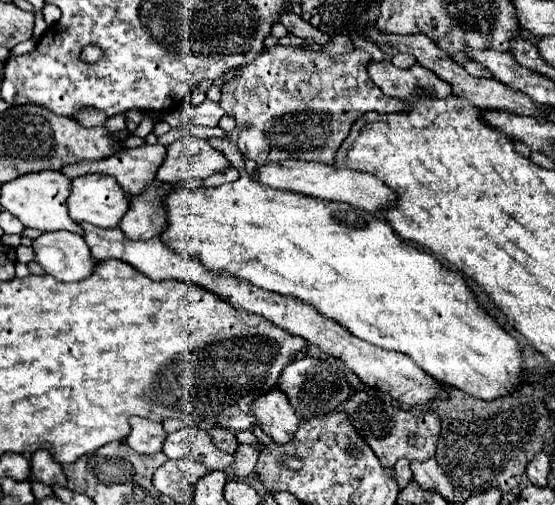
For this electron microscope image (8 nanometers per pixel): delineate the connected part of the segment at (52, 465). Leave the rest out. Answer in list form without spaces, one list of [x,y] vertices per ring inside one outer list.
[[[37,450],[31,456],[29,478],[47,486],[65,486],[65,474],[61,472],[61,464],[53,462],[53,456],[45,450]]]

